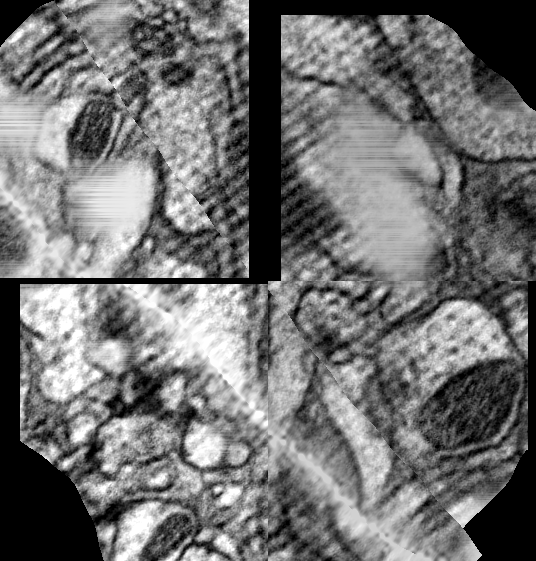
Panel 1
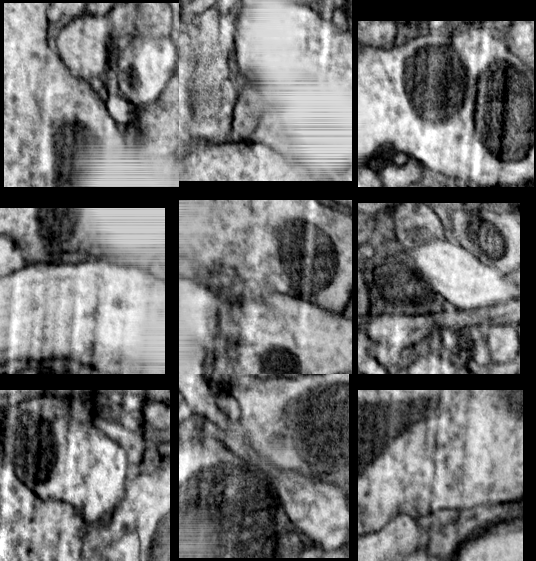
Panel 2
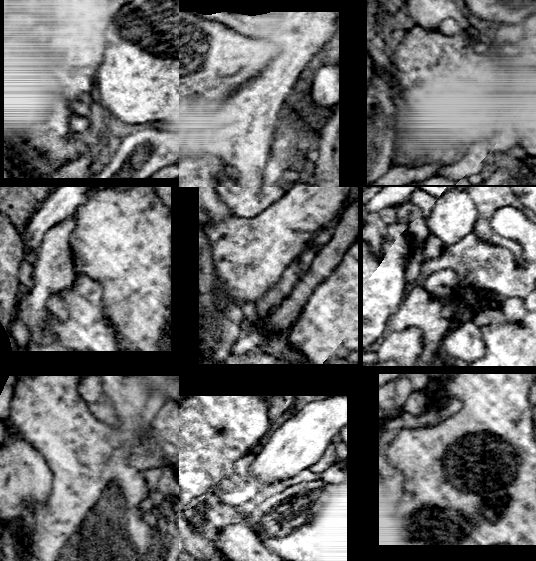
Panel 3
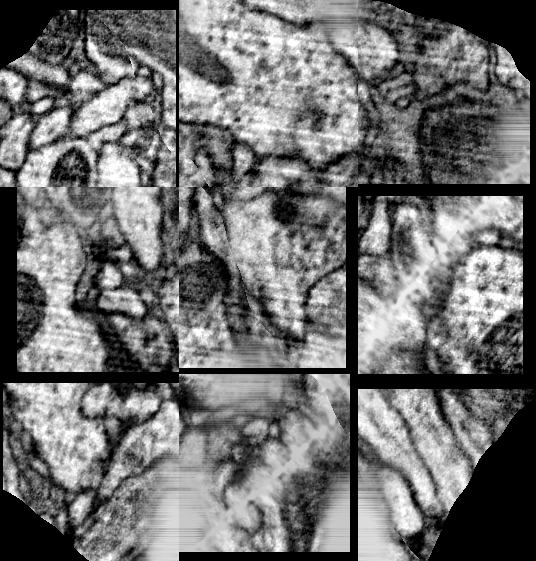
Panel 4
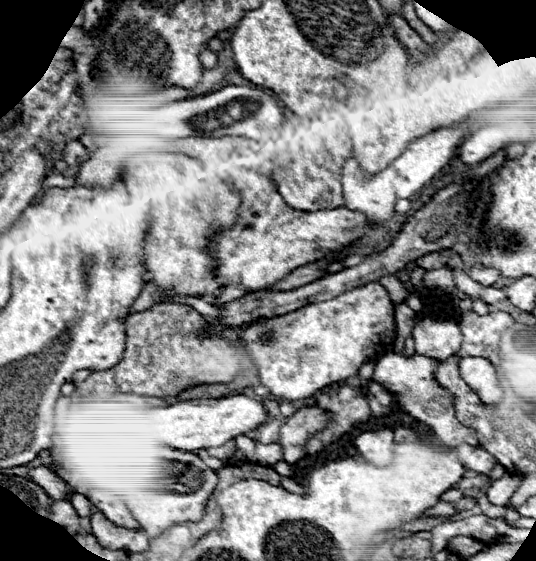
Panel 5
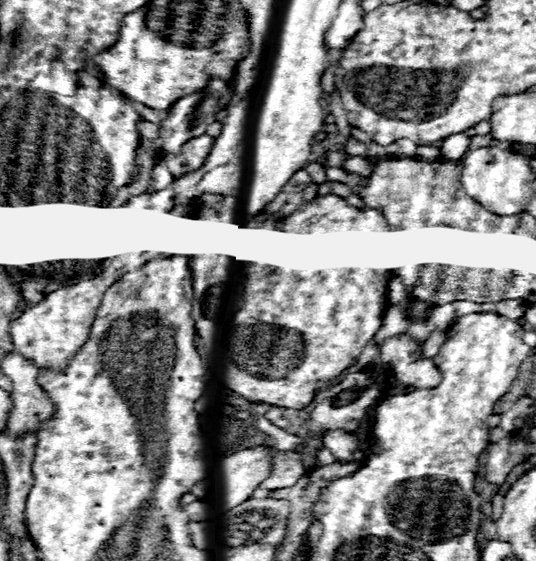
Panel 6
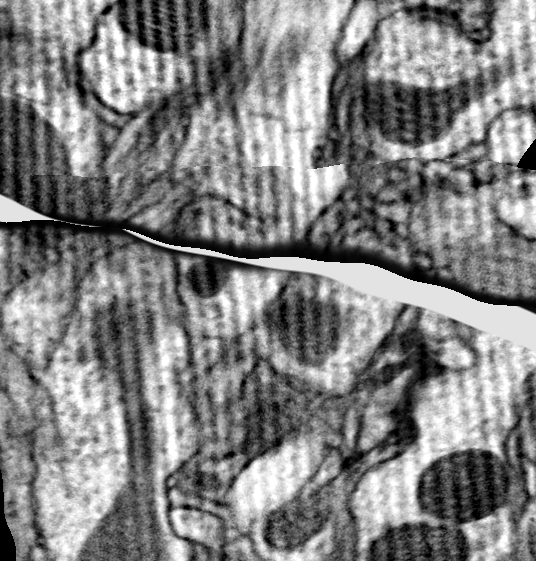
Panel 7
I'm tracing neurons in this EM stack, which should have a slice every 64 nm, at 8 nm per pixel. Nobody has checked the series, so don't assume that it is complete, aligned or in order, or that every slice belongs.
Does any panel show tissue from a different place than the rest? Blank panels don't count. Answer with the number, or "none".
none

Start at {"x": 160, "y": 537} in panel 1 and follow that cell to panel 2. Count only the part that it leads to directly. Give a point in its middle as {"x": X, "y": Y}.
{"x": 143, "y": 70}

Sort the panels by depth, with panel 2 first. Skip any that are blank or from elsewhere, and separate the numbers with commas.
2, 6, 7, 4, 5, 3, 1

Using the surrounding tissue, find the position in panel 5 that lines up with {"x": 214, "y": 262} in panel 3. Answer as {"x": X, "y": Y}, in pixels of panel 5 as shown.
{"x": 239, "y": 224}

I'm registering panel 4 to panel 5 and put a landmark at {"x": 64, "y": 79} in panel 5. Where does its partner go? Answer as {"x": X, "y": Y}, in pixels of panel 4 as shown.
{"x": 458, "y": 87}

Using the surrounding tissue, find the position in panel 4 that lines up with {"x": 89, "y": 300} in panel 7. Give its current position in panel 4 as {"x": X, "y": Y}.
{"x": 355, "y": 113}

